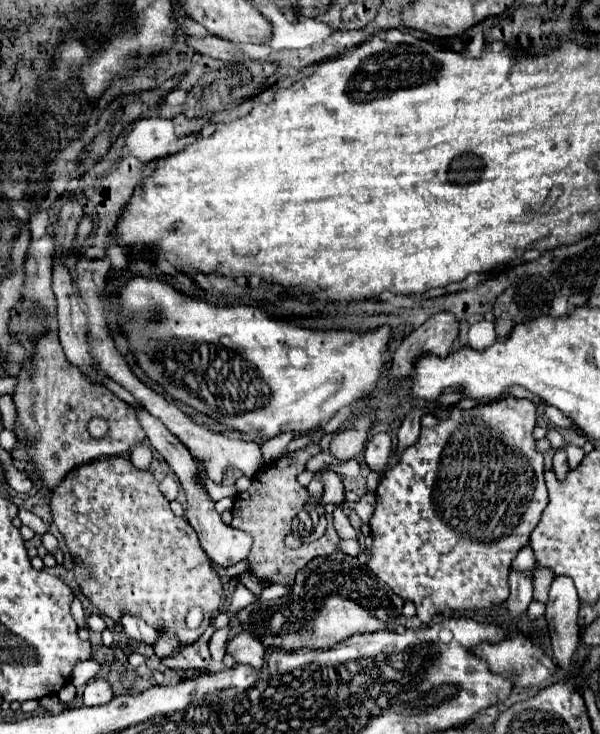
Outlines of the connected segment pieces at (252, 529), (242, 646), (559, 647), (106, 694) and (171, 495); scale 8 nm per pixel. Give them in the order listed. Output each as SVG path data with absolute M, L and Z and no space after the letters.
M308 445L304 449L298 449L298 451L290 453L290 455L274 461L270 467L266 467L264 471L260 471L252 479L250 489L246 493L242 493L240 497L236 497L236 501L234 501L232 527L240 529L240 531L246 531L246 533L252 535L254 545L250 549L248 561L252 563L252 573L258 575L258 577L262 577L262 579L272 579L274 583L292 585L294 583L294 575L306 563L310 563L318 555L326 555L326 553L334 553L336 551L336 543L340 541L340 537L334 531L334 523L332 523L330 515L326 515L328 529L326 529L326 533L318 541L308 543L308 545L298 547L298 549L290 549L290 547L284 545L284 537L288 535L288 525L302 511L302 507L308 501L308 491L306 491L306 487L302 487L296 481L296 475L302 473L306 461L310 457L314 457L316 453L320 453L320 451L322 451L320 445Z
M242 631L232 641L228 641L228 653L232 653L238 663L252 665L260 671L260 667L264 665L266 647L260 643L260 639L256 639L256 635L252 635L250 631Z
M556 577L550 587L550 599L546 603L546 621L550 627L554 657L570 677L572 657L578 647L578 595L570 577Z
M94 679L84 687L84 705L104 705L112 699L112 687L104 679Z
M168 475L168 477L160 483L160 491L166 495L166 499L168 499L168 501L172 501L172 499L176 499L176 497L178 497L180 483L178 483L172 475Z

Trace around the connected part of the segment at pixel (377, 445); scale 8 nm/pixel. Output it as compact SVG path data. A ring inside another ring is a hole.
M376 433L366 449L364 449L364 459L366 459L366 465L370 467L370 471L378 473L384 469L384 465L388 463L388 457L390 457L390 447L392 447L392 439L388 433Z

